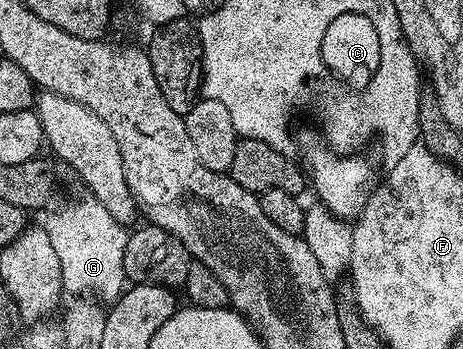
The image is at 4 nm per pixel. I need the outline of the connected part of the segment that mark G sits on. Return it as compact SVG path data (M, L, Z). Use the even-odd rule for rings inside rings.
M91 196L64 206L42 229L50 236L50 245L58 256L62 268L62 284L72 296L91 296L104 304L111 304L124 293L124 253L129 231L125 223L114 220L102 204Z

